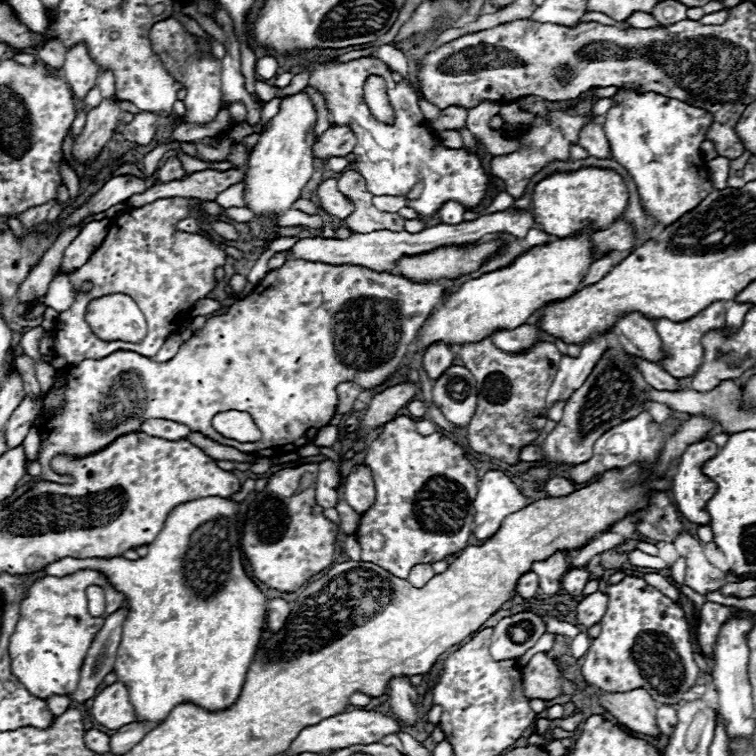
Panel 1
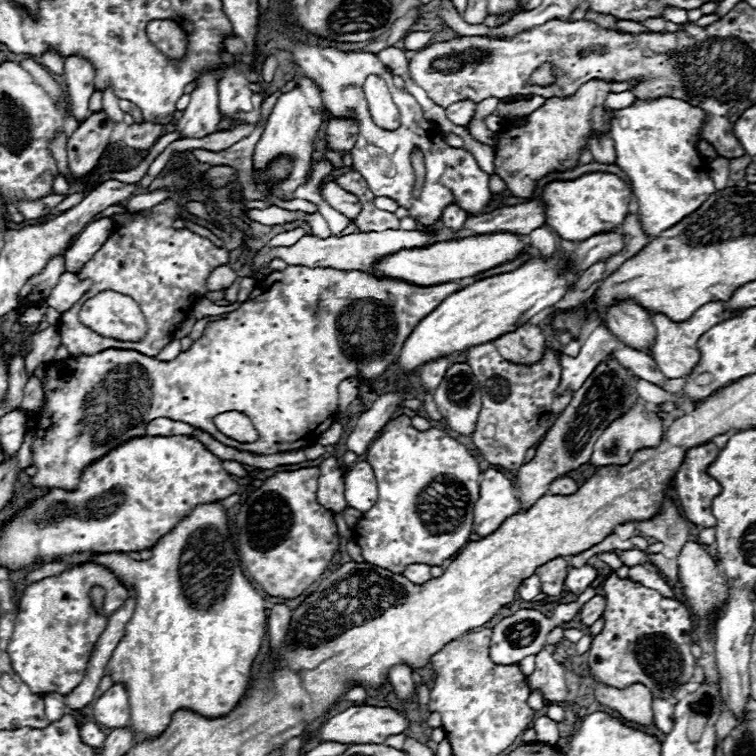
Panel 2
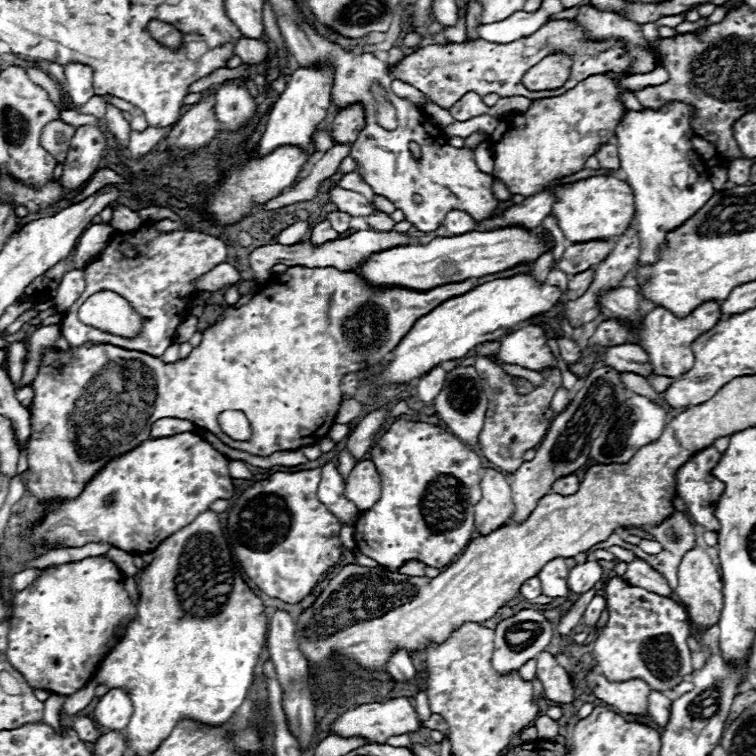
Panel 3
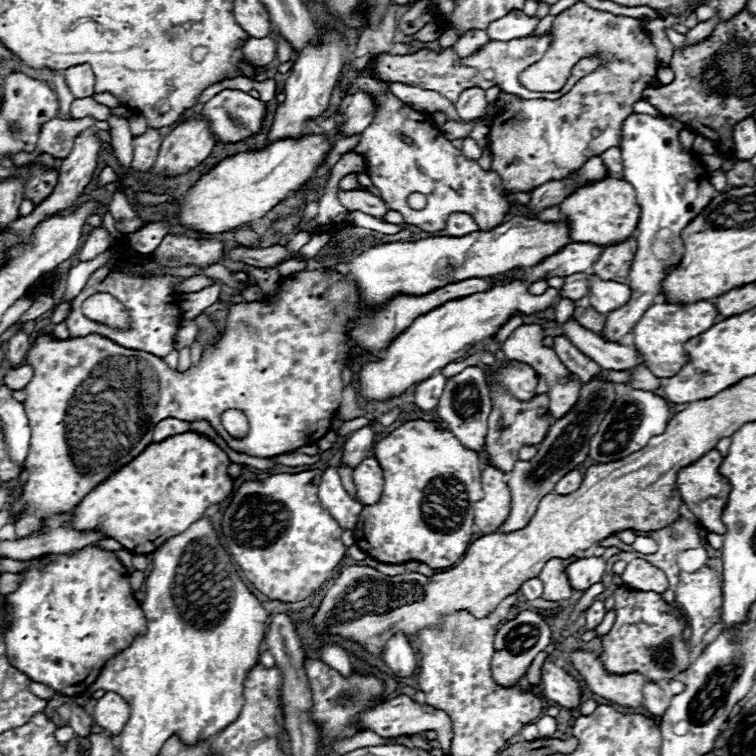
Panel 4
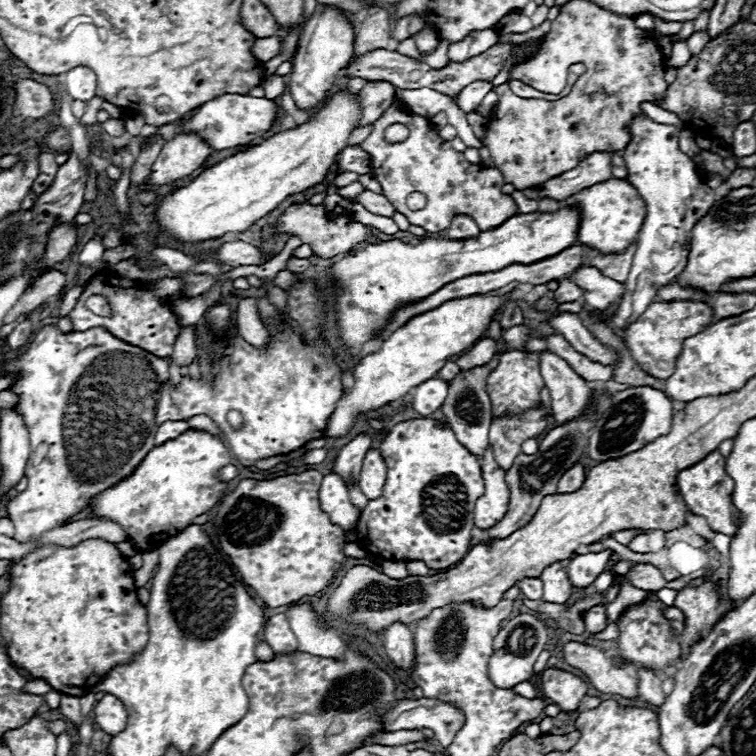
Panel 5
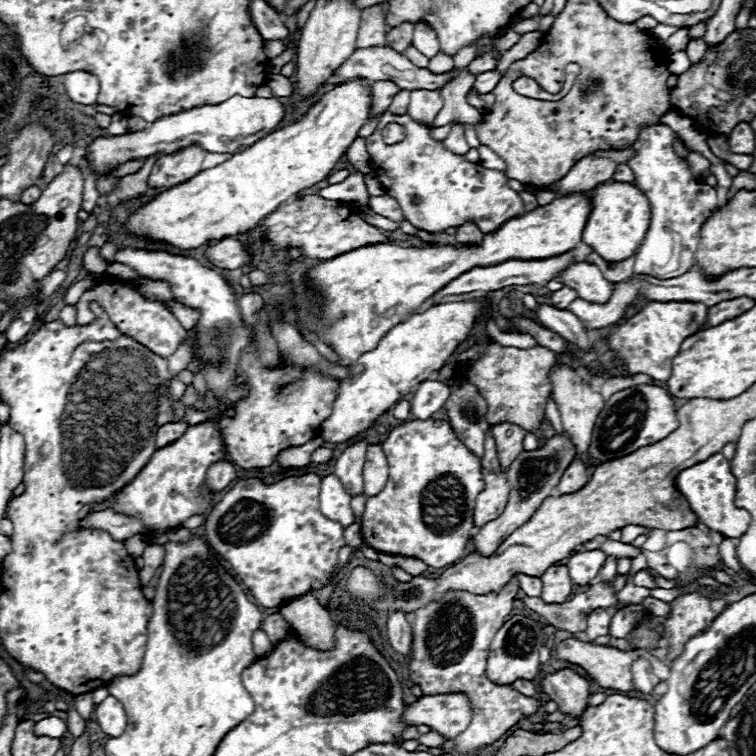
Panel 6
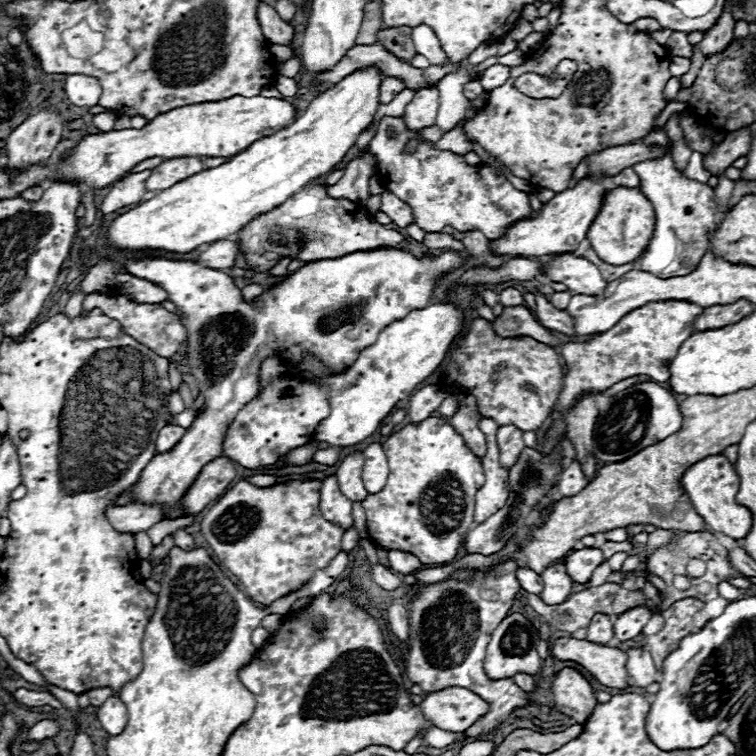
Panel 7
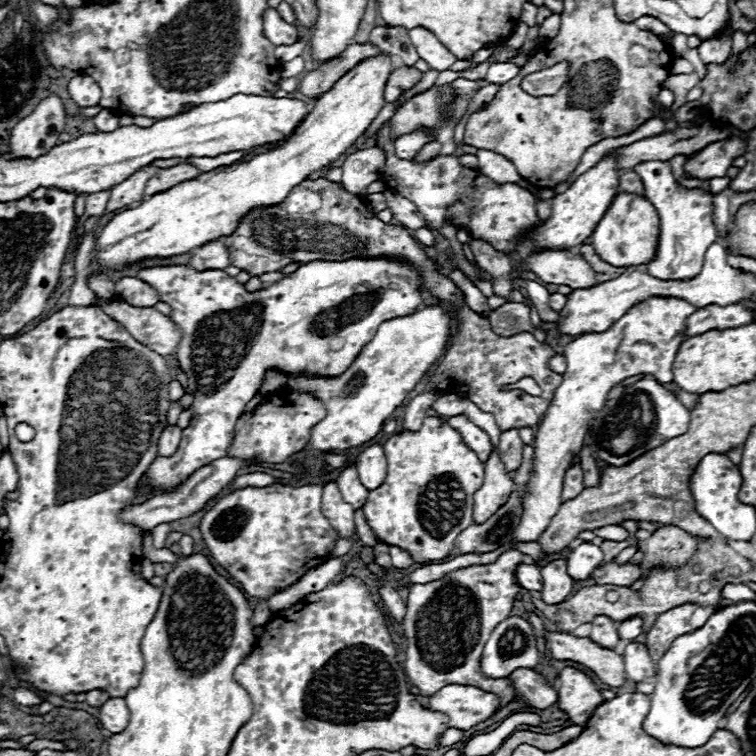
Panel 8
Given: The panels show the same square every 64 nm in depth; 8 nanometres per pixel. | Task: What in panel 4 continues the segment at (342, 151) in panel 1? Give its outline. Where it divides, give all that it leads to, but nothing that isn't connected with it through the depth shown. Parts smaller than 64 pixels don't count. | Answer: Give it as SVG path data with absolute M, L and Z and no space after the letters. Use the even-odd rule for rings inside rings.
M358 90L356 94L352 94L348 108L342 112L342 126L340 126L340 136L352 136L352 134L360 134L364 128L368 128L368 124L374 120L376 116L376 102L370 94Z

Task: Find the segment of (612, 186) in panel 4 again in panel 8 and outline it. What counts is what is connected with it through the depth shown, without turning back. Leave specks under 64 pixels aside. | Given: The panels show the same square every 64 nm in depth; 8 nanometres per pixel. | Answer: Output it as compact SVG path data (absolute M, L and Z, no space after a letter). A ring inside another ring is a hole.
M620 192L612 200L604 218L594 228L590 240L604 262L612 266L638 266L654 260L658 248L658 236L660 236L660 218L656 208L642 196Z

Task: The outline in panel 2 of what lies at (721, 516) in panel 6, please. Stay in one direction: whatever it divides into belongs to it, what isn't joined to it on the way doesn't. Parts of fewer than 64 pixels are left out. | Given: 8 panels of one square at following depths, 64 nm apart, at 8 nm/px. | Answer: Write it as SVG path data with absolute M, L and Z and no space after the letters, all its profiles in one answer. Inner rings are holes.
M714 442L702 444L698 448L690 448L686 452L686 458L684 458L682 466L678 468L678 472L674 476L674 488L678 492L678 500L680 500L680 506L684 510L684 516L690 522L694 522L694 524L698 524L702 528L714 528L716 526L716 520L712 516L712 500L720 494L722 488L712 476L708 476L708 466L718 458L718 452L720 450L716 448Z

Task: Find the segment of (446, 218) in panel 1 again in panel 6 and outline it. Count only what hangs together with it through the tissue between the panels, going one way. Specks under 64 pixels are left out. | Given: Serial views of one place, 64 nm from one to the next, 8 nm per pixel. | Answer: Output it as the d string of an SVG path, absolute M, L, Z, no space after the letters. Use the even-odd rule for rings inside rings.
M466 222L466 224L456 228L456 242L458 244L476 244L476 246L480 246L482 238L484 238L484 234L472 222Z

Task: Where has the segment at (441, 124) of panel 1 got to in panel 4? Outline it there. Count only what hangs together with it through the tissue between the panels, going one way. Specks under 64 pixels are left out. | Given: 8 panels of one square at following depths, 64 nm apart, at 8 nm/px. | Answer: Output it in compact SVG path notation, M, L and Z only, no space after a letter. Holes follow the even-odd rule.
M466 88L456 100L456 110L460 118L470 120L466 116L482 116L486 104L486 92L482 88ZM472 96L472 98L470 98Z

